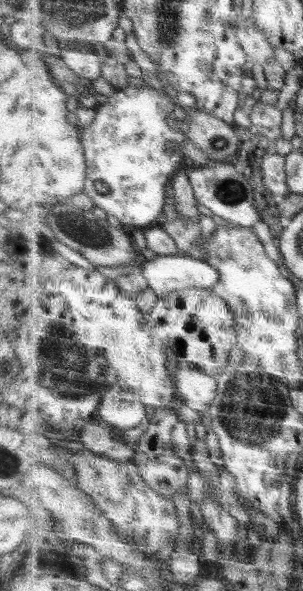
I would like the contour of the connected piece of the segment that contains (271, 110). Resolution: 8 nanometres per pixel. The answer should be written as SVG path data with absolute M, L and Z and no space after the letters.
M265 98L260 99L253 109L249 111L253 130L272 141L278 140L281 137L284 139L284 133L282 133L284 110L278 109L276 105L262 103L261 100L264 101Z

